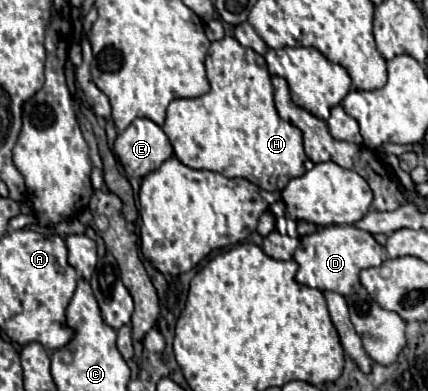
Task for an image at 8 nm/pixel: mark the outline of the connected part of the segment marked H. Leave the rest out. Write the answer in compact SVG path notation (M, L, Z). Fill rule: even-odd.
M223 37L221 41L211 43L205 65L211 89L197 99L175 99L167 109L163 131L169 137L171 145L175 145L175 157L191 169L215 171L229 179L243 177L265 191L285 189L291 179L305 173L307 155L303 151L303 133L295 125L281 121L275 111L271 75L265 69L267 63L263 55L255 53L253 49L241 47L233 37Z

